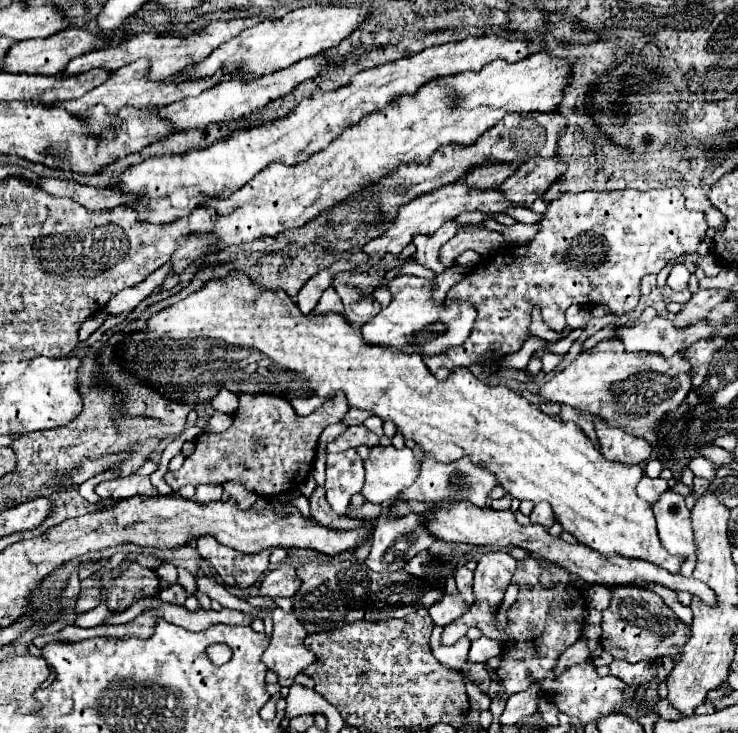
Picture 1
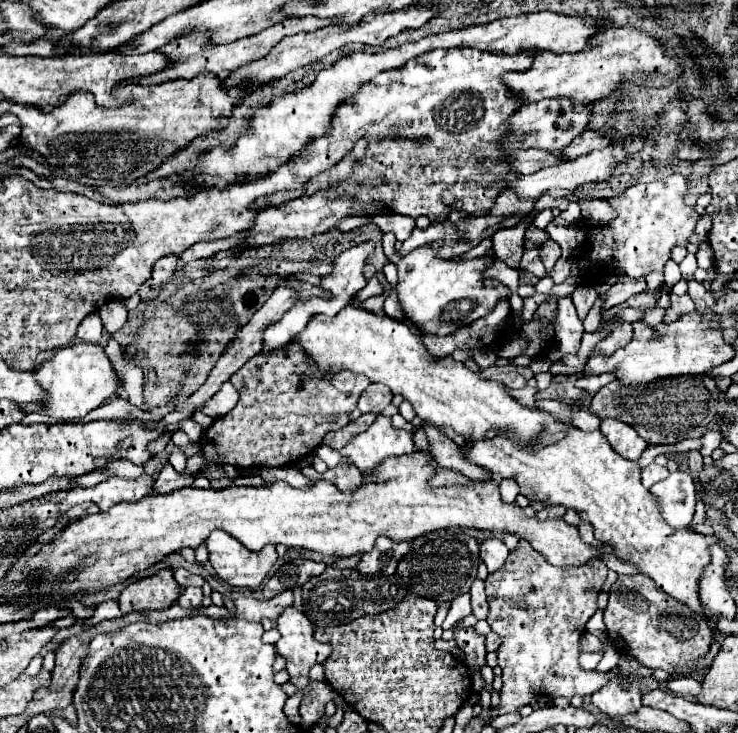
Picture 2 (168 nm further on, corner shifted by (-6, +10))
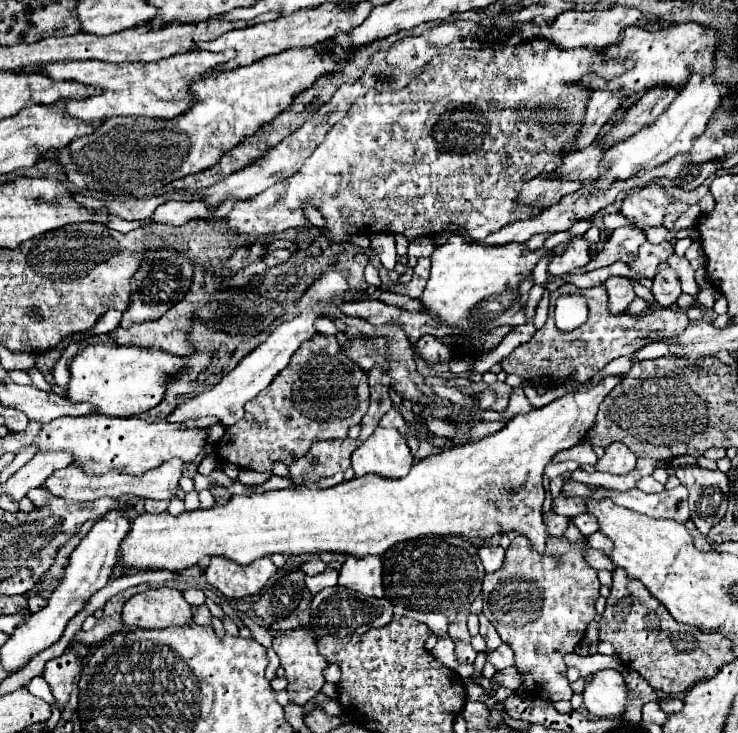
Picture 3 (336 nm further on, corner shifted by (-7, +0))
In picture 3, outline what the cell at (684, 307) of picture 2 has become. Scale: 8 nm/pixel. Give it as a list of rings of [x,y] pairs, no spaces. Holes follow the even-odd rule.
[[[570,283],[560,287],[560,289],[556,289],[550,295],[550,311],[548,311],[546,325],[542,329],[538,329],[536,335],[528,343],[516,347],[506,359],[502,359],[502,369],[506,373],[516,373],[516,375],[524,377],[528,383],[536,385],[536,387],[540,383],[544,387],[566,385],[570,381],[580,383],[580,381],[590,379],[600,369],[604,369],[610,361],[614,361],[614,359],[618,359],[622,355],[630,355],[634,351],[641,349],[648,342],[660,340],[660,336],[657,334],[653,334],[651,340],[649,337],[644,337],[644,333],[656,331],[660,335],[680,335],[686,329],[686,325],[690,323],[690,319],[688,319],[688,315],[684,311],[672,311],[670,307],[650,311],[650,313],[646,313],[640,319],[634,319],[634,317],[630,317],[626,313],[610,315],[608,313],[606,289],[604,287],[592,287],[592,289],[578,291],[578,295],[586,297],[588,321],[584,325],[580,325],[578,329],[566,333],[566,331],[560,331],[554,325],[554,303],[564,293],[574,293]]]

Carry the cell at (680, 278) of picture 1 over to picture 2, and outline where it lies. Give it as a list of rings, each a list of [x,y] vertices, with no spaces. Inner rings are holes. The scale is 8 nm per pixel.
[[[667,261],[665,263],[665,269],[663,269],[663,275],[665,275],[665,283],[669,287],[673,287],[677,281],[681,281],[681,271],[679,271],[679,265],[675,261]]]

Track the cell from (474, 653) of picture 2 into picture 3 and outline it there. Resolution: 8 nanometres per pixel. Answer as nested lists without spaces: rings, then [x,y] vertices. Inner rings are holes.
[[[422,537],[410,543],[398,543],[384,553],[384,589],[392,603],[414,611],[440,611],[448,615],[448,635],[456,643],[460,663],[474,663],[478,651],[470,645],[466,619],[470,615],[470,599],[482,591],[484,567],[478,549],[464,537]]]

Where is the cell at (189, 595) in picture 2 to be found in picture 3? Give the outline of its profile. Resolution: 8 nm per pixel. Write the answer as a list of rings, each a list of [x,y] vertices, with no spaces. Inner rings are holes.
[[[200,605],[200,607],[196,607],[194,609],[194,617],[192,617],[192,621],[196,623],[196,625],[210,625],[210,619],[212,619],[212,615],[210,615],[210,611],[208,611],[208,607],[206,605]]]

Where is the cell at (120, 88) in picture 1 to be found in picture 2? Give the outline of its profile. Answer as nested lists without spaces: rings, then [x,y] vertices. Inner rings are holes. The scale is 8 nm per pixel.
[[[291,17],[279,25],[273,25],[257,35],[251,35],[251,37],[243,37],[243,39],[237,39],[229,45],[209,45],[209,41],[205,41],[205,33],[191,33],[187,37],[179,37],[179,39],[173,39],[169,41],[169,45],[163,45],[161,49],[157,49],[159,53],[165,53],[169,59],[173,59],[173,63],[169,65],[169,69],[161,71],[161,73],[155,73],[155,75],[147,75],[147,77],[137,77],[137,79],[131,79],[129,83],[141,83],[141,85],[157,85],[161,81],[173,81],[173,79],[185,79],[185,77],[195,77],[203,71],[211,71],[219,77],[225,77],[227,73],[231,73],[233,69],[239,69],[241,65],[249,65],[251,61],[257,61],[261,57],[265,57],[283,37],[289,37],[289,35],[295,35],[295,33],[301,33],[301,31],[317,31],[321,27],[327,27],[329,21],[321,21],[319,17]]]

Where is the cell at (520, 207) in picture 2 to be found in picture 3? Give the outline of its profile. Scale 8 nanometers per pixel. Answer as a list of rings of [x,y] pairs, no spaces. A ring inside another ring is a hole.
[[[542,175],[528,181],[518,197],[520,207],[538,207],[546,209],[548,205],[558,203],[566,193],[574,193],[580,189],[578,181],[566,181],[566,183],[554,183],[554,179],[542,179]]]

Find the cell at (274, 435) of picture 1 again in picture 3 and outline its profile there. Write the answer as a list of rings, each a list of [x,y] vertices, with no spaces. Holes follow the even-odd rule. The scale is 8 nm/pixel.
[[[316,335],[310,339],[310,343],[302,343],[302,347],[292,355],[288,367],[282,369],[264,391],[244,405],[244,417],[226,429],[214,447],[214,455],[220,463],[232,463],[240,469],[252,471],[270,471],[276,461],[292,465],[296,459],[306,455],[316,441],[346,439],[348,429],[362,421],[368,409],[368,399],[368,375],[358,371],[358,367],[354,367],[354,363],[342,355],[338,337]]]

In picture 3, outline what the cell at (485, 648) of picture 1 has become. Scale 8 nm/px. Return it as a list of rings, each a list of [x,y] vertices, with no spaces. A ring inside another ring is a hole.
[[[500,645],[498,649],[488,651],[488,653],[486,653],[486,659],[488,659],[488,663],[492,663],[496,669],[504,669],[504,667],[510,667],[510,665],[512,665],[514,655],[512,655],[512,651],[510,651],[508,645]]]

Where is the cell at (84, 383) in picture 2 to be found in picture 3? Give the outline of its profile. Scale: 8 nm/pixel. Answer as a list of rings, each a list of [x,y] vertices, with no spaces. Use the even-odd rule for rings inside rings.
[[[88,345],[70,363],[70,381],[64,387],[66,397],[74,403],[92,403],[94,409],[88,415],[104,417],[134,417],[156,407],[164,395],[166,377],[178,373],[184,367],[182,357],[166,355],[158,349],[138,347],[112,347],[112,345]]]

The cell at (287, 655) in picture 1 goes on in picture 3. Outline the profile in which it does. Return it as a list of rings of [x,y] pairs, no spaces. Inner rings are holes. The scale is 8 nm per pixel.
[[[290,629],[290,631],[284,631],[284,633],[274,637],[272,649],[278,653],[278,657],[282,661],[282,667],[286,671],[290,701],[298,703],[298,705],[304,705],[312,697],[316,697],[320,693],[322,685],[326,683],[322,671],[328,667],[328,661],[318,653],[314,637],[306,629]]]

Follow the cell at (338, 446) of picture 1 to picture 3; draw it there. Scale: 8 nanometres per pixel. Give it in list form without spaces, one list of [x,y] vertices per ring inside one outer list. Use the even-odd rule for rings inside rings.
[[[342,439],[342,441],[318,441],[314,443],[314,447],[310,447],[310,451],[302,457],[296,459],[294,465],[290,465],[290,479],[296,485],[312,485],[316,483],[322,475],[334,475],[338,471],[346,471],[350,467],[350,455],[354,449],[358,449],[362,445],[360,439]]]

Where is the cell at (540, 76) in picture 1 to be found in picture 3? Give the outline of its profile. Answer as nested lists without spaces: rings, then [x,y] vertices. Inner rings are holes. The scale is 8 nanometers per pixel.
[[[686,23],[686,25],[674,25],[666,27],[660,31],[646,31],[642,27],[626,27],[622,41],[614,47],[614,55],[620,55],[620,59],[630,59],[634,61],[634,67],[624,71],[618,79],[602,79],[596,73],[586,73],[582,79],[580,87],[588,91],[610,91],[610,93],[620,93],[628,99],[640,99],[646,91],[654,87],[670,87],[680,91],[688,79],[698,73],[698,75],[710,75],[712,73],[712,59],[714,59],[714,45],[718,41],[718,33],[712,29],[706,29],[696,23]]]

